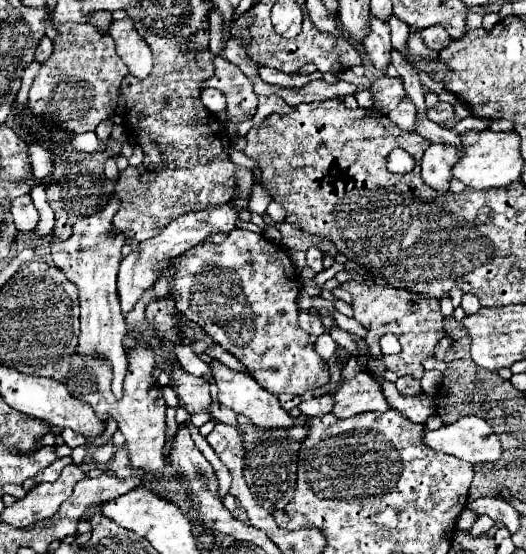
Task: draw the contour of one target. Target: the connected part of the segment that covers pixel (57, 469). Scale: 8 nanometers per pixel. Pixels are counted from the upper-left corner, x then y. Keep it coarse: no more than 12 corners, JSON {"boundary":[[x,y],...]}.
{"boundary":[[57,458],[49,468],[41,470],[33,480],[55,482],[72,458]]}

